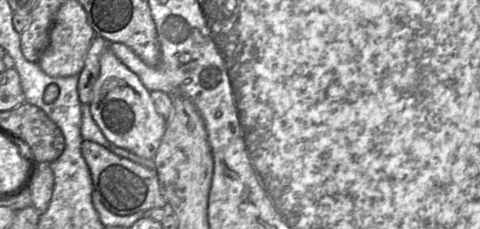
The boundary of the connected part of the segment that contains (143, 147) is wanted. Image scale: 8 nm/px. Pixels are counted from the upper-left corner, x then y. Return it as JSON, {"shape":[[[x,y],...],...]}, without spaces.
{"shape":[[[108,47],[100,58],[100,73],[93,87],[90,111],[107,140],[145,159],[155,157],[166,129],[166,119],[155,108],[150,91]]]}

